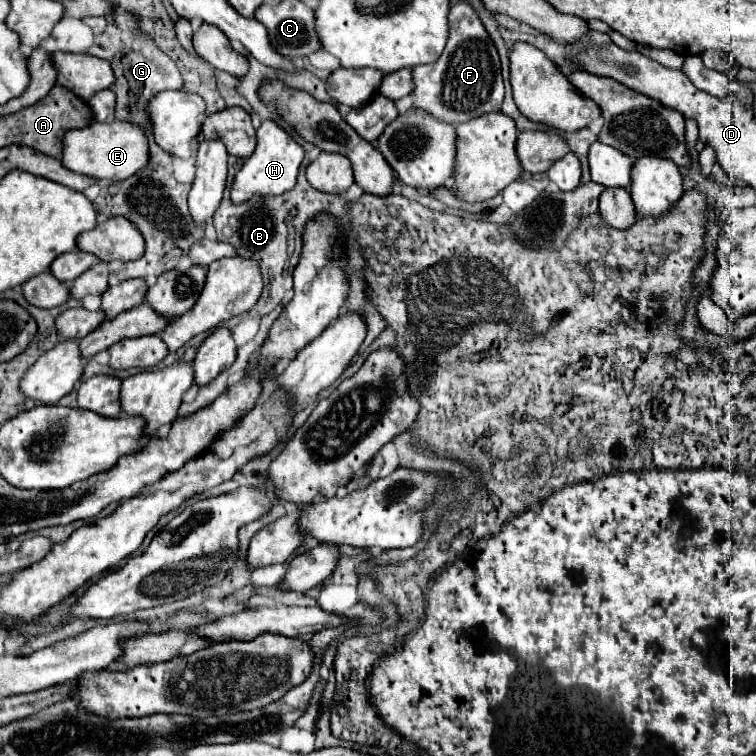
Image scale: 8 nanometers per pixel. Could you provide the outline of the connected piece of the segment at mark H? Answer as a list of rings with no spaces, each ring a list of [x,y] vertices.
[[[262,121],[258,133],[258,143],[254,153],[244,161],[242,169],[236,173],[230,199],[234,205],[242,205],[254,197],[268,197],[268,195],[282,195],[296,185],[298,167],[304,159],[304,149],[290,139],[290,135],[278,127],[274,121]]]

